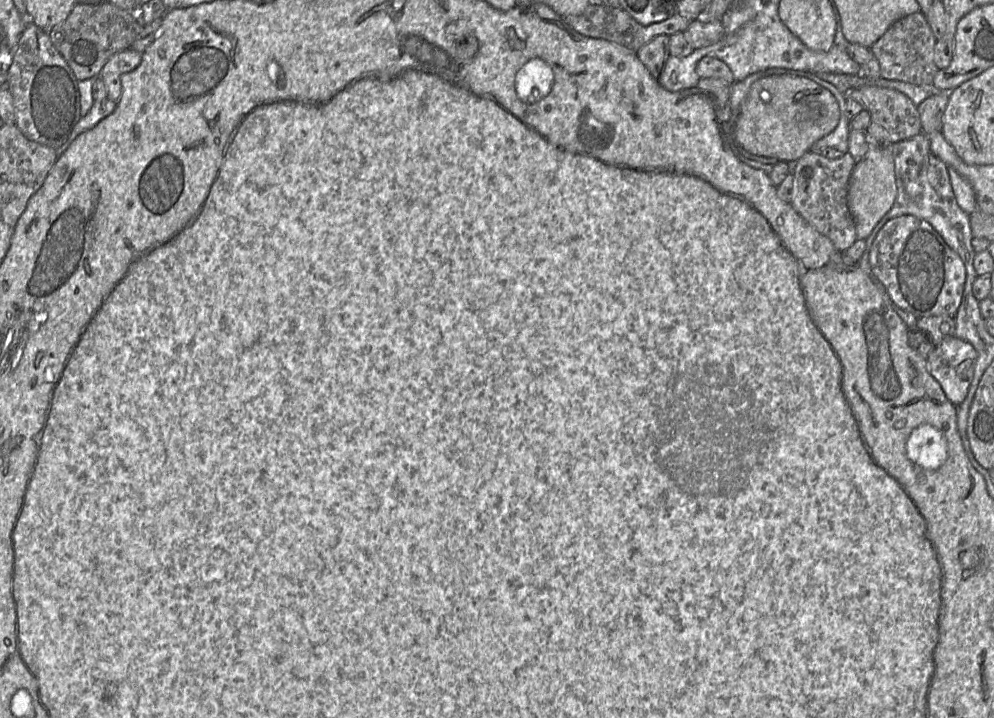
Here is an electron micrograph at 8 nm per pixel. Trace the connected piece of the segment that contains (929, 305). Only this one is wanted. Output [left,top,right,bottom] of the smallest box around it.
[869,215,965,319]

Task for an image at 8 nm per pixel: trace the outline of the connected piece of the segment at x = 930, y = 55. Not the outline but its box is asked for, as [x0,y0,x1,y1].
[870,11,939,88]

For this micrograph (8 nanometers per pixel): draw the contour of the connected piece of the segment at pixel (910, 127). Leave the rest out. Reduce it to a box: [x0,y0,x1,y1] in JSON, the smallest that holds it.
[814,73,922,144]

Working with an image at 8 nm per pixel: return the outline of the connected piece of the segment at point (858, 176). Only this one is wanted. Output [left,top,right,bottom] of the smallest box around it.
[847,140,897,240]

